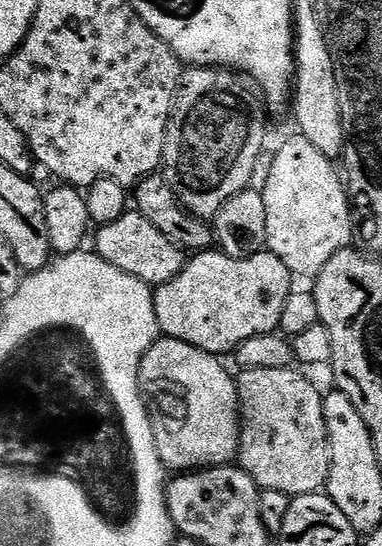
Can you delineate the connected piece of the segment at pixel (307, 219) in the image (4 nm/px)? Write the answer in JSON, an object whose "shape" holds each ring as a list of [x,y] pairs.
{"shape":[[[298,132],[292,134],[273,153],[269,177],[261,190],[266,212],[266,248],[278,256],[295,277],[312,280],[331,256],[351,245],[348,190],[341,173],[334,168],[335,163],[323,156],[306,136]]]}

